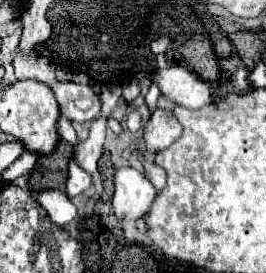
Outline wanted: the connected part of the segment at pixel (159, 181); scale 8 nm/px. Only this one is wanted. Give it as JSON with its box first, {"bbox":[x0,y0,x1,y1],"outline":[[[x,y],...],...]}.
{"bbox":[145,163,167,191],"outline":[[[147,163],[147,167],[145,167],[145,175],[147,175],[147,179],[153,183],[153,187],[155,187],[157,191],[161,191],[161,189],[165,187],[165,179],[167,179],[167,175],[165,175],[165,171],[163,171],[159,165],[155,165],[155,163]]]}

